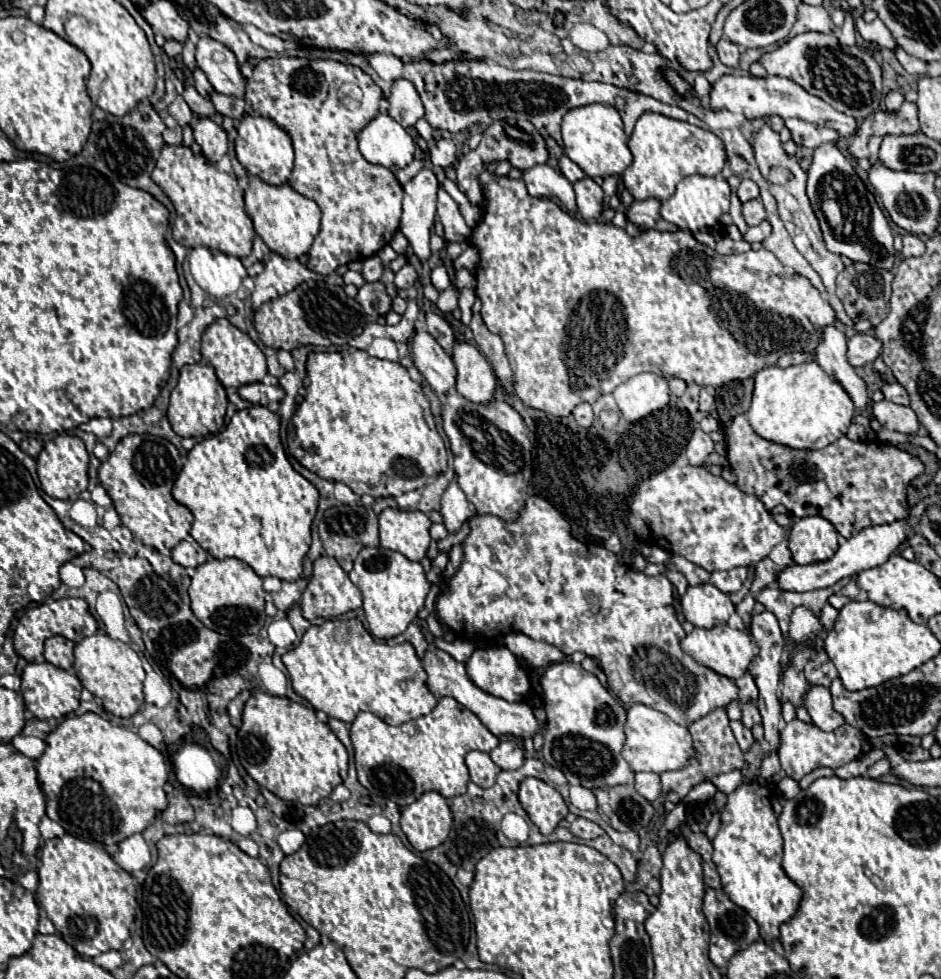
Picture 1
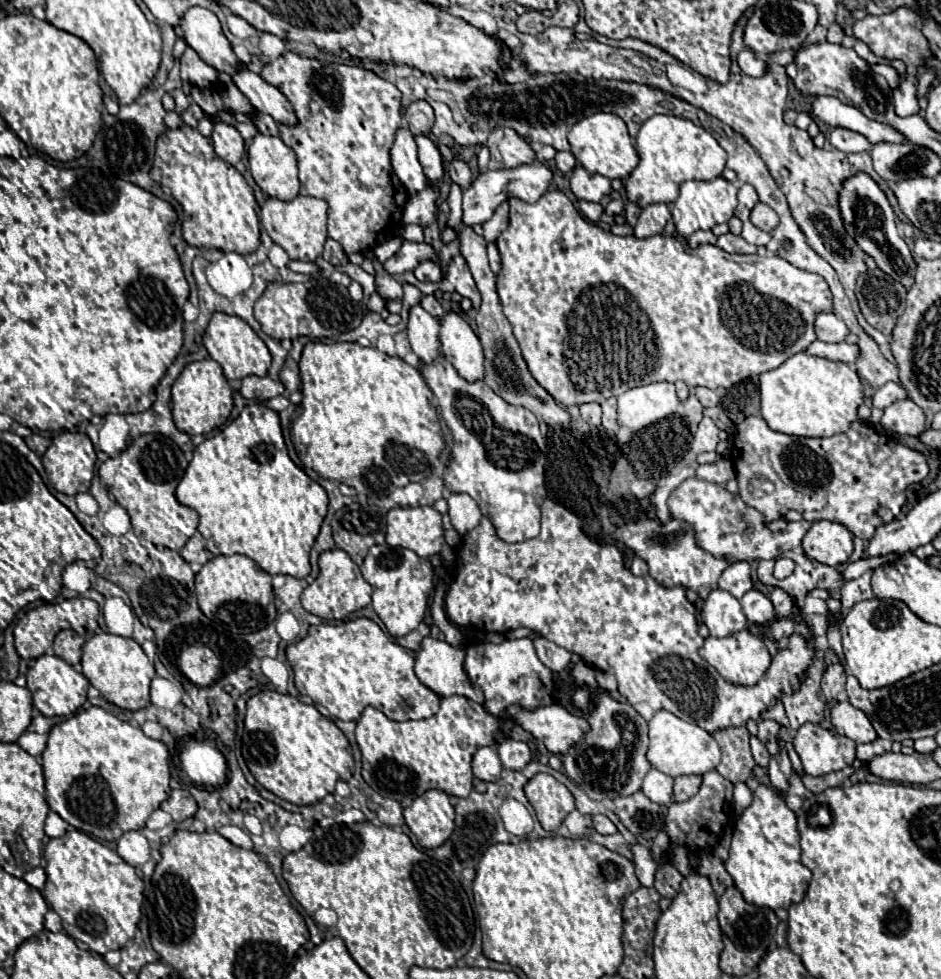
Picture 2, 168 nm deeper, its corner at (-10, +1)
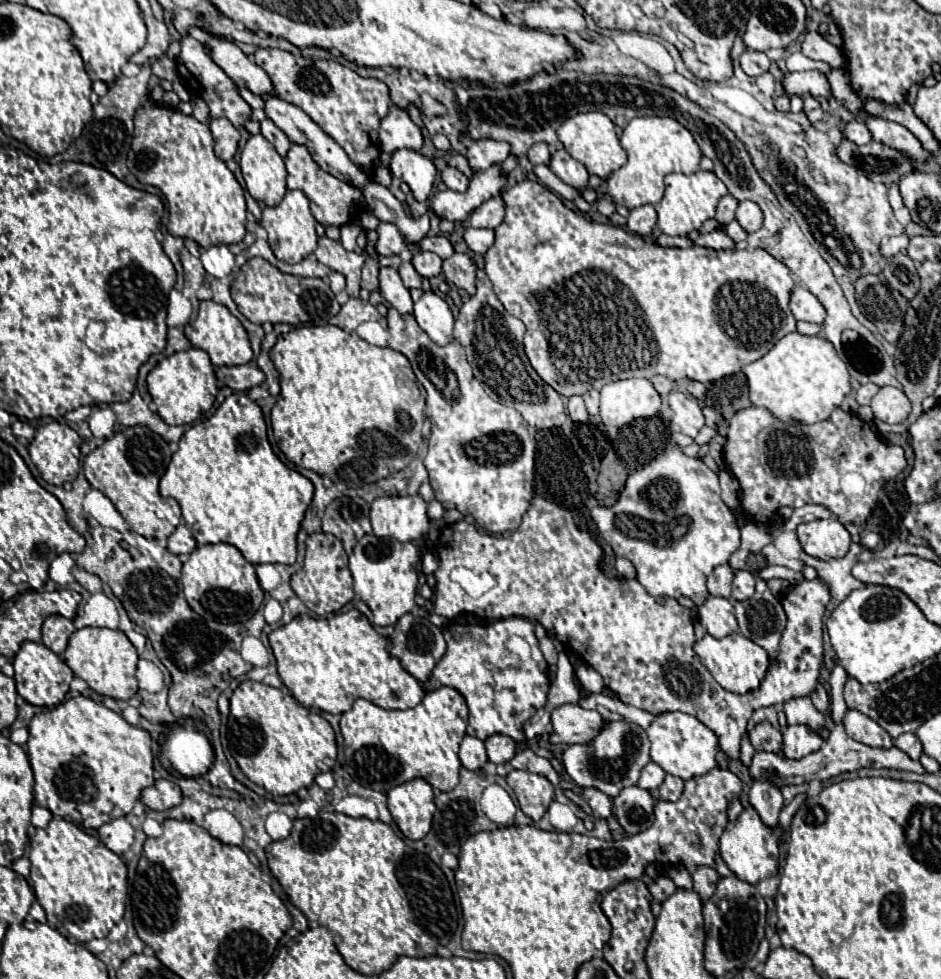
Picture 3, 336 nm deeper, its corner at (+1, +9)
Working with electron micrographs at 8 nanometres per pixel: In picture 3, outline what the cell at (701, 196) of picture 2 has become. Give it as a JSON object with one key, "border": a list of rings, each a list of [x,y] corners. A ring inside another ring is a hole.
{"border":[[[698,170],[690,176],[668,174],[664,184],[666,184],[666,192],[664,198],[660,200],[660,206],[656,204],[656,212],[658,212],[658,228],[668,236],[688,236],[694,230],[698,230],[704,220],[714,218],[718,200],[728,194],[724,182],[716,178],[716,174],[704,170]]]}

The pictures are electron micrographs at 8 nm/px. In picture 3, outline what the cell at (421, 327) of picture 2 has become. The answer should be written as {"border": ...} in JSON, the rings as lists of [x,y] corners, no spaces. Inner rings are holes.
{"border":[[[380,268],[378,270],[378,280],[380,280],[380,296],[388,300],[400,314],[412,312],[412,298],[410,292],[404,288],[398,270],[396,268]]]}

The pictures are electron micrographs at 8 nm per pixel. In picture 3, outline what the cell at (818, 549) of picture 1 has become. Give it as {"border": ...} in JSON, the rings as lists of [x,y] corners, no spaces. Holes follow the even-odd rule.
{"border":[[[834,516],[828,520],[814,520],[814,522],[800,524],[796,532],[802,550],[820,560],[842,558],[852,544],[850,532]]]}

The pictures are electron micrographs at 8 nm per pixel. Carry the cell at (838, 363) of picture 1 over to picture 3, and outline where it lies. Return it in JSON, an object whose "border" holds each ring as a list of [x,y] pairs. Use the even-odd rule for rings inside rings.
{"border":[[[796,284],[790,292],[790,312],[794,314],[796,320],[804,320],[812,324],[824,322],[824,306],[820,306],[818,298],[800,284]]]}

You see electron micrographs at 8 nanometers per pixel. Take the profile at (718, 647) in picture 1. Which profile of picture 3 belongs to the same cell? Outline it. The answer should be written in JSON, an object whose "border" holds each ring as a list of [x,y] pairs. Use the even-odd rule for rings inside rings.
{"border":[[[734,632],[726,638],[712,638],[706,634],[702,640],[694,644],[694,652],[700,658],[700,662],[708,668],[708,672],[714,676],[714,680],[736,694],[746,694],[750,690],[756,690],[760,686],[760,680],[764,678],[768,670],[768,654],[764,648],[756,646],[754,642],[748,642],[740,632]]]}

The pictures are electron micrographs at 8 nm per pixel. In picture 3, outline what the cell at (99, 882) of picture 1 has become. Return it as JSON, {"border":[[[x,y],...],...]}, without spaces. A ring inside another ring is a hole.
{"border":[[[54,816],[46,828],[38,828],[34,836],[30,836],[28,858],[32,862],[30,882],[50,926],[54,922],[56,928],[64,928],[74,940],[88,942],[92,938],[106,938],[112,926],[122,920],[126,864],[98,838]]]}

